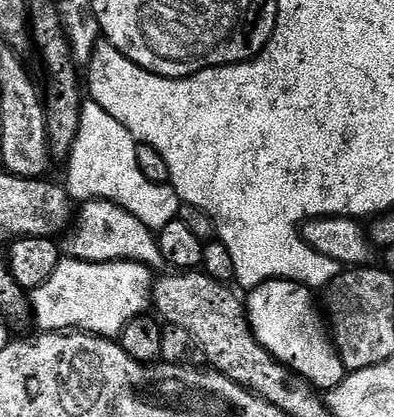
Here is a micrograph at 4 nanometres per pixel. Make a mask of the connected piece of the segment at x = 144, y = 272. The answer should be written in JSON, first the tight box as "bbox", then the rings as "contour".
{"bbox":[29,259,152,339],"contour":[[[62,259],[53,275],[33,290],[29,298],[32,317],[35,322],[38,320],[39,330],[81,331],[114,339],[133,317],[147,312],[152,301],[152,273],[136,261]]]}

